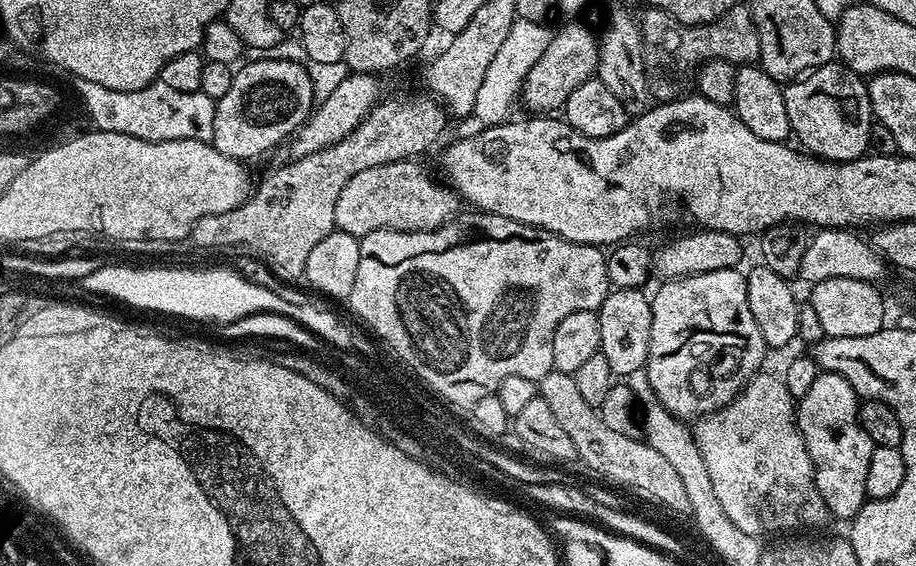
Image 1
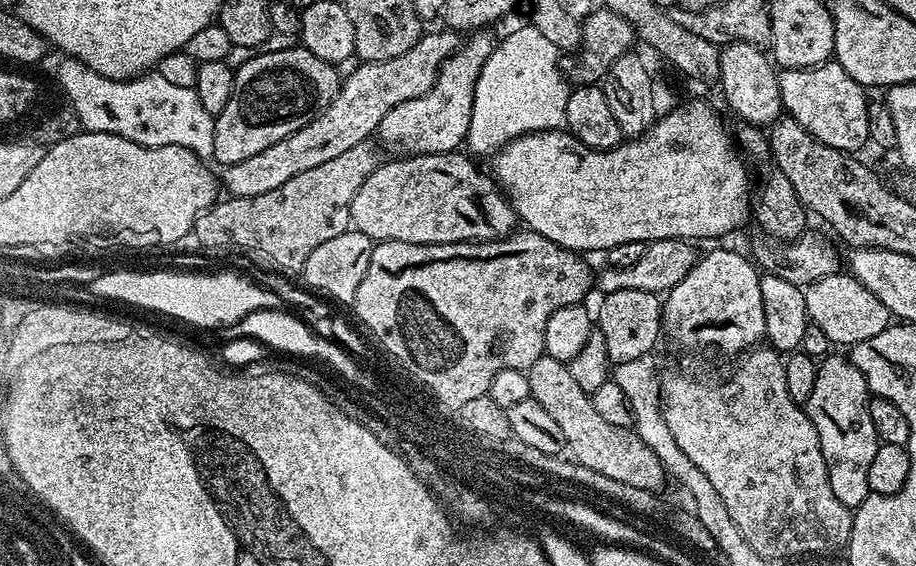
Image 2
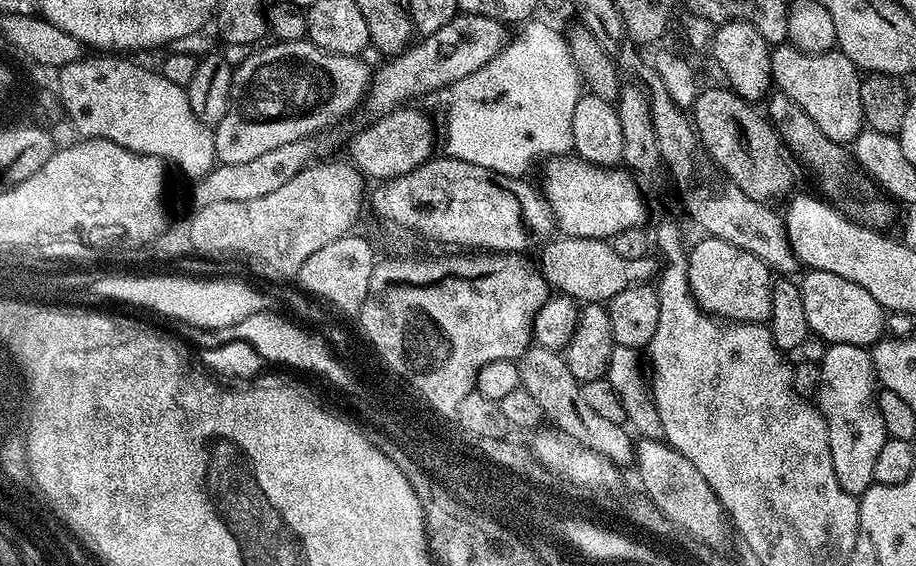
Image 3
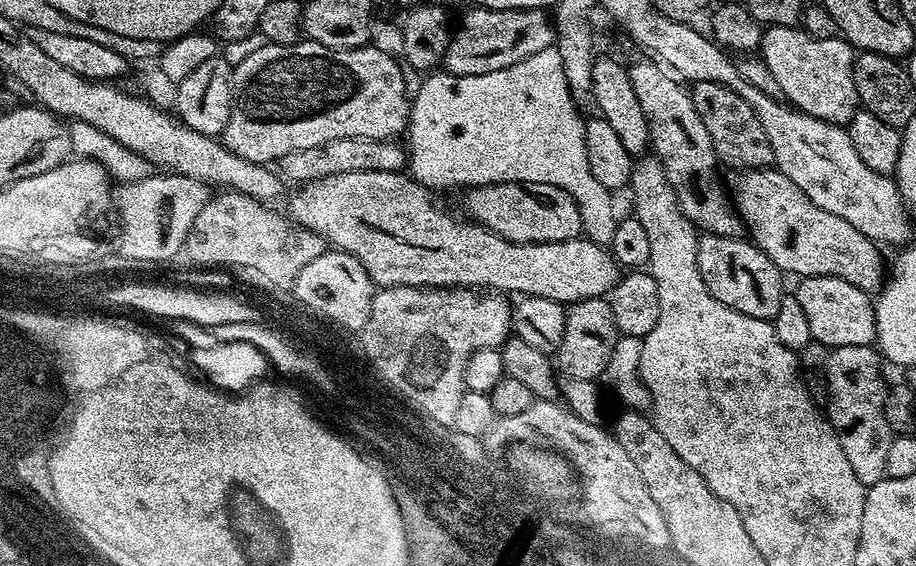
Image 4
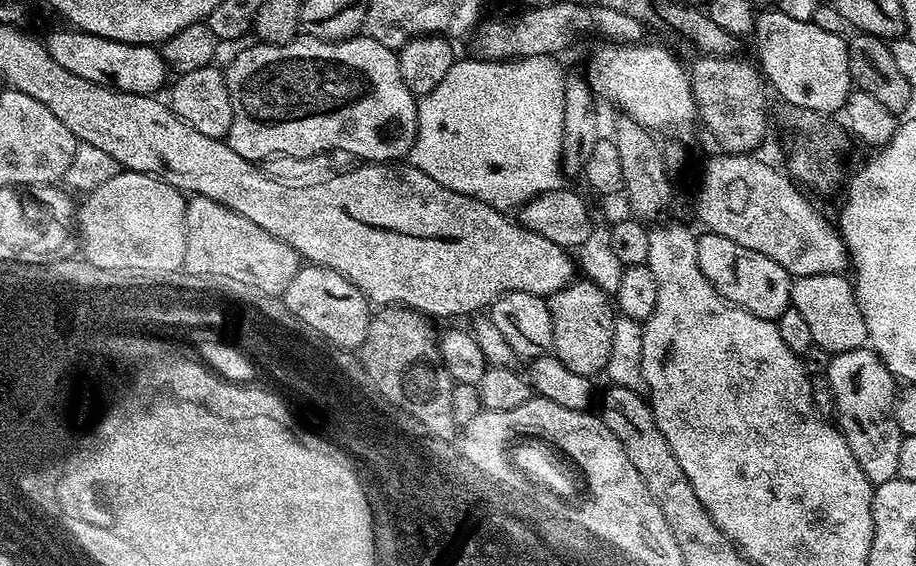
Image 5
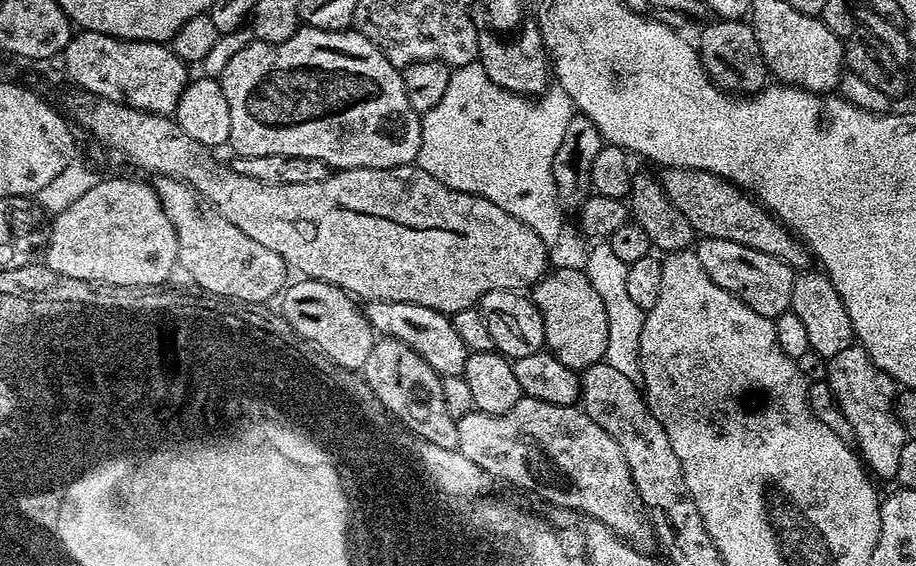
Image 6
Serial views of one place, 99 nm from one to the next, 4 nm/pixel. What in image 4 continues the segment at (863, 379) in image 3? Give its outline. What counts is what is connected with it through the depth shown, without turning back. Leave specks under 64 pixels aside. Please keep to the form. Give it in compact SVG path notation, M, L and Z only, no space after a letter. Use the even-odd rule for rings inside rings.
M872 344L842 346L828 353L828 408L826 415L832 427L841 433L840 445L850 462L850 470L858 474L858 482L871 486L885 479L886 458L893 438L890 422L886 422L884 397L886 383L880 377L882 356Z

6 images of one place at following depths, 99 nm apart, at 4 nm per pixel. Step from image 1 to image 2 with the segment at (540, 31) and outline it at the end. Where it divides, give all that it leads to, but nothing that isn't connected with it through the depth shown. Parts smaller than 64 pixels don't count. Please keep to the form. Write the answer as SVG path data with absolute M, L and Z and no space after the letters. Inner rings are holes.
M531 26L516 28L505 40L501 39L497 43L490 58L486 58L486 66L482 66L482 74L478 76L478 82L474 86L474 110L470 114L470 130L466 141L469 153L488 158L514 138L531 132L555 132L565 127L570 84L565 73L563 76L562 73L556 72L560 68L560 59L562 53L554 46L554 42L548 41Z

